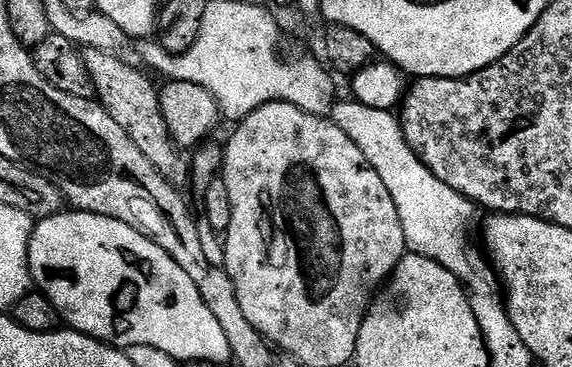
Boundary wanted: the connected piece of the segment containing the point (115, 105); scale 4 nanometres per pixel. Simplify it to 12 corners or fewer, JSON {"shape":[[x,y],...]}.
{"shape":[[103,50],[83,55],[99,103],[171,187],[190,161],[158,85]]}

